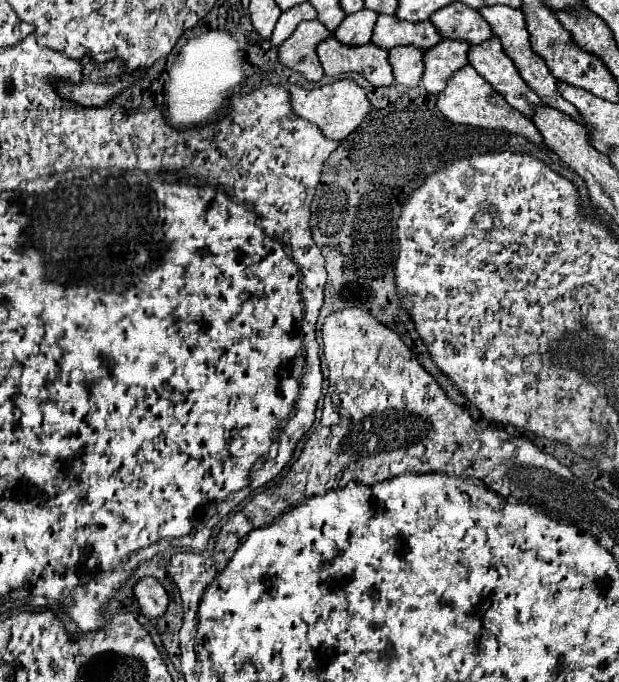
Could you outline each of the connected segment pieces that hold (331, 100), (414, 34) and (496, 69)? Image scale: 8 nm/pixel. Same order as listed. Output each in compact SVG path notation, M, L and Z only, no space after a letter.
M337 80L333 84L313 88L313 90L305 90L305 88L293 84L287 90L291 94L293 112L297 116L301 116L303 120L313 122L315 126L319 126L323 136L331 138L331 140L347 138L363 122L363 118L371 110L371 104L369 104L369 100L365 96L365 90L361 86L357 86L353 80Z
M379 16L377 24L373 28L371 44L385 48L383 44L399 44L399 46L415 46L421 50L427 50L429 46L435 46L441 42L441 36L437 34L435 26L431 22L405 22L397 16Z
M493 36L489 42L481 42L477 46L471 46L467 52L469 64L521 114L529 116L533 114L533 106L543 104L537 94L525 86L525 80L517 74L515 64L509 56L503 54L501 42Z

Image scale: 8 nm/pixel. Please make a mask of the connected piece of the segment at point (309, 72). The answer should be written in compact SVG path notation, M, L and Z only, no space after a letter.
M317 20L303 22L297 26L295 34L277 46L277 58L283 66L303 74L309 82L319 82L323 78L323 68L315 54L317 42L329 38L331 32L325 30Z

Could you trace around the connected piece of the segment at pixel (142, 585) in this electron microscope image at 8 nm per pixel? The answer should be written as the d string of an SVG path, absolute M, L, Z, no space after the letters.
M141 578L135 586L135 596L137 596L137 602L141 604L141 612L147 618L157 620L165 614L169 596L155 578Z

